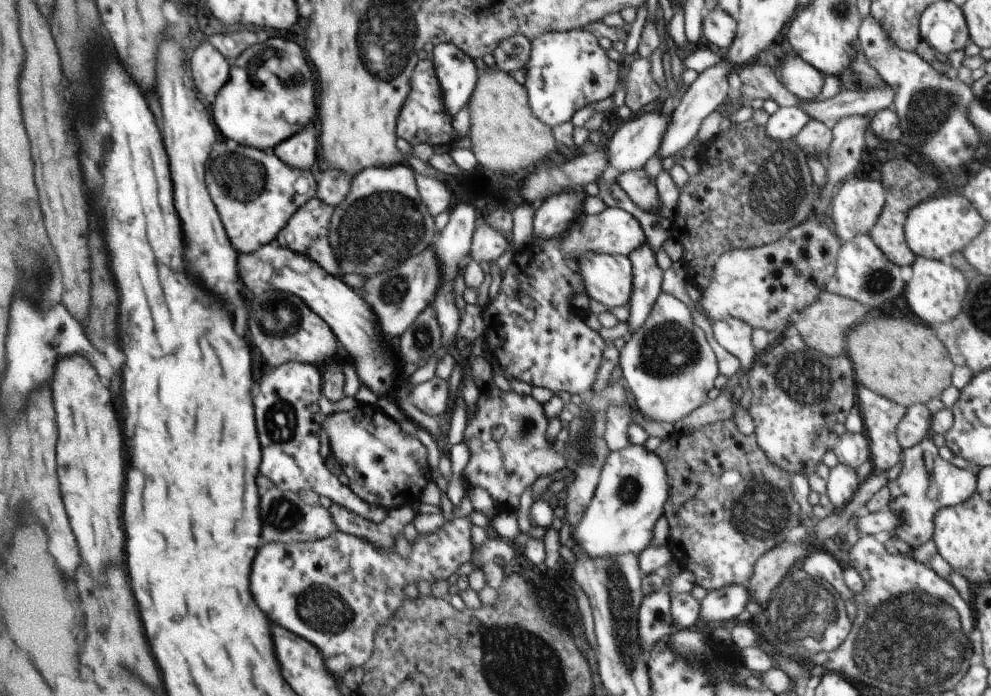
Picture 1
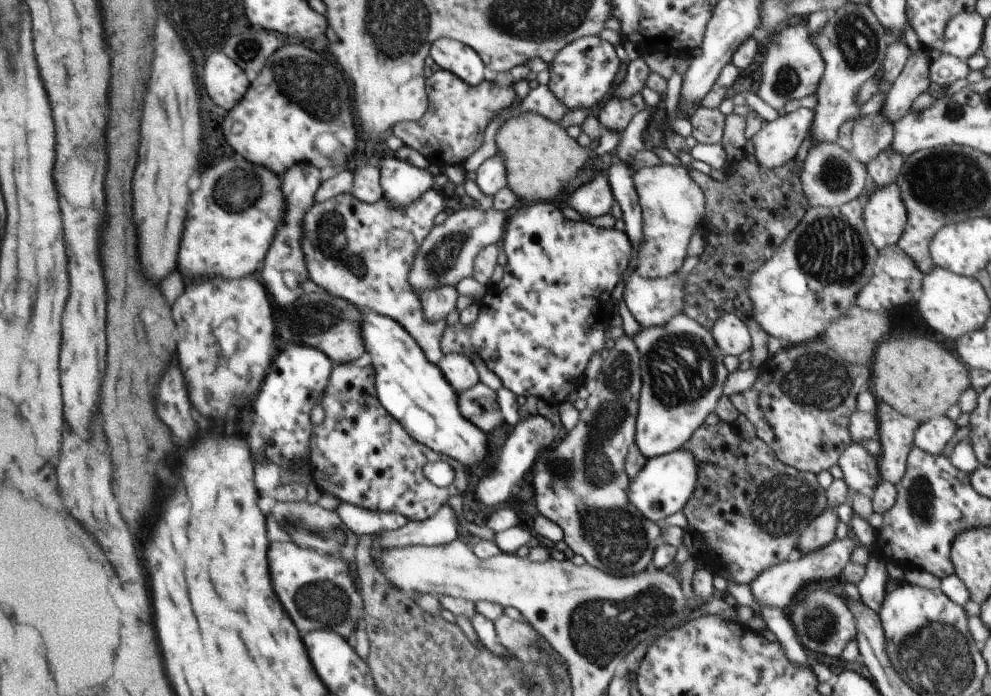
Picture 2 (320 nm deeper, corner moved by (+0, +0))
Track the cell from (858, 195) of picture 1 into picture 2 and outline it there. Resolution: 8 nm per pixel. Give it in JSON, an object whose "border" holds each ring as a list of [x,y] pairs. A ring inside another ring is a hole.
{"border":[[[896,183],[888,184],[877,188],[870,195],[866,196],[868,202],[864,204],[862,210],[862,220],[864,220],[868,238],[877,250],[897,245],[904,228],[906,228],[906,208],[902,202],[901,192]]]}

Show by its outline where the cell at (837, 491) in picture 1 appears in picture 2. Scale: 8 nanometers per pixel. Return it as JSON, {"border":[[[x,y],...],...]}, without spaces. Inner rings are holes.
{"border":[[[852,443],[840,456],[838,466],[843,472],[843,480],[853,493],[872,497],[879,484],[878,460],[863,448],[862,445]]]}

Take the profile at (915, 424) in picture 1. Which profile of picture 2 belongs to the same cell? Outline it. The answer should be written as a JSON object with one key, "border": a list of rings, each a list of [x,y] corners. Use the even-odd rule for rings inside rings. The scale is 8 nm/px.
{"border":[[[934,416],[926,422],[920,422],[916,432],[914,432],[915,447],[923,452],[940,455],[944,452],[946,444],[955,435],[961,435],[963,429],[956,426],[956,422],[945,416]]]}

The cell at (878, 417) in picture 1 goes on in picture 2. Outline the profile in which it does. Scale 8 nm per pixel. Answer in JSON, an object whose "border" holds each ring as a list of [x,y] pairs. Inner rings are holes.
{"border":[[[882,401],[877,402],[875,416],[881,444],[879,476],[882,481],[896,486],[906,473],[906,458],[910,450],[915,448],[914,432],[919,423],[916,418],[903,416]]]}

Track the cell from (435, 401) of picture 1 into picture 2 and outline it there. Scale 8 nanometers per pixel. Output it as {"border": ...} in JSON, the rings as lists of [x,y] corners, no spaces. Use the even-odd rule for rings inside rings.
{"border":[[[478,382],[473,388],[457,392],[462,416],[484,433],[497,433],[505,421],[497,402],[497,392]]]}

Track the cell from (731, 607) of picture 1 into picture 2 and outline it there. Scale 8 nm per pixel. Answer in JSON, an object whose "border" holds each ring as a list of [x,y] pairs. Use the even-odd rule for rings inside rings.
{"border":[[[846,536],[846,538],[835,539],[827,546],[814,550],[810,554],[794,555],[785,562],[768,568],[755,578],[749,584],[751,592],[760,608],[770,606],[770,608],[785,610],[798,596],[798,590],[806,588],[806,584],[819,584],[822,580],[838,578],[844,566],[850,561],[854,548],[854,542],[850,540],[849,536]]]}

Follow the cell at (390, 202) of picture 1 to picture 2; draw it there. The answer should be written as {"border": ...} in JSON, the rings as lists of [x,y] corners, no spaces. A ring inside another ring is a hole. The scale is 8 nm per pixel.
{"border":[[[396,157],[381,162],[380,186],[382,198],[390,202],[390,206],[406,208],[408,204],[418,200],[426,190],[433,188],[436,170],[433,168],[416,168],[398,160]]]}

